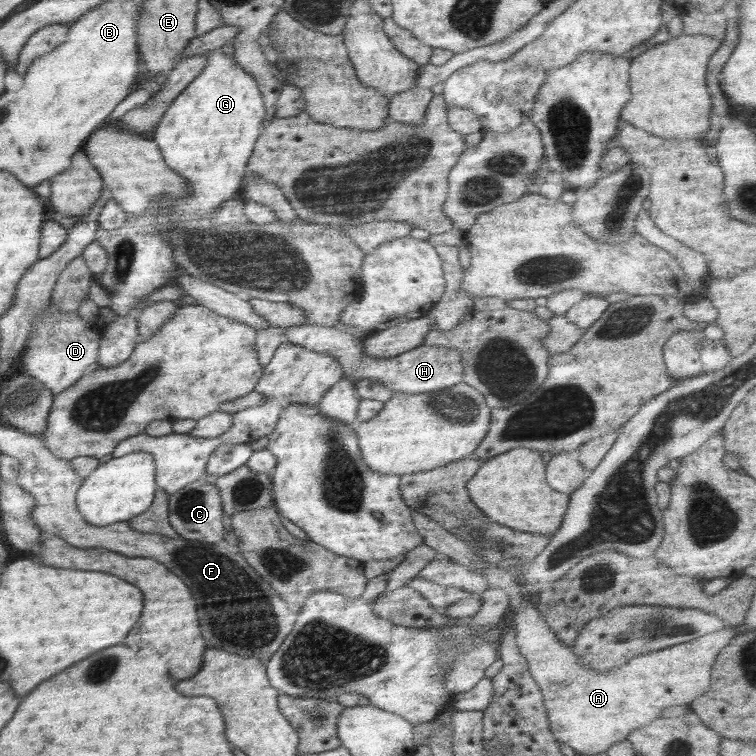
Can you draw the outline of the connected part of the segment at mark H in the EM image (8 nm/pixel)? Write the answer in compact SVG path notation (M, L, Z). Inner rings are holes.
M310 323L287 327L283 342L303 346L308 350L312 350L312 352L330 354L340 362L344 376L347 378L351 378L355 382L363 379L378 382L393 394L414 395L443 389L449 390L462 382L464 377L464 363L462 363L460 351L454 348L418 345L398 356L380 359L380 357L370 357L370 355L364 353L362 338L358 338L352 333L348 333L348 331L338 331L333 326Z

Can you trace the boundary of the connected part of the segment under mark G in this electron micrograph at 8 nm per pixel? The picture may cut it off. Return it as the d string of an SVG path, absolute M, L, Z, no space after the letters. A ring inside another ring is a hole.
M219 49L210 51L206 58L206 66L169 104L151 135L162 152L165 164L174 169L175 174L190 186L184 200L176 201L176 207L172 207L170 220L174 224L182 220L197 222L218 210L220 204L226 200L241 196L247 164L265 118L263 96L254 76L250 76L248 72L244 72L244 68L236 64L234 55L228 56Z

